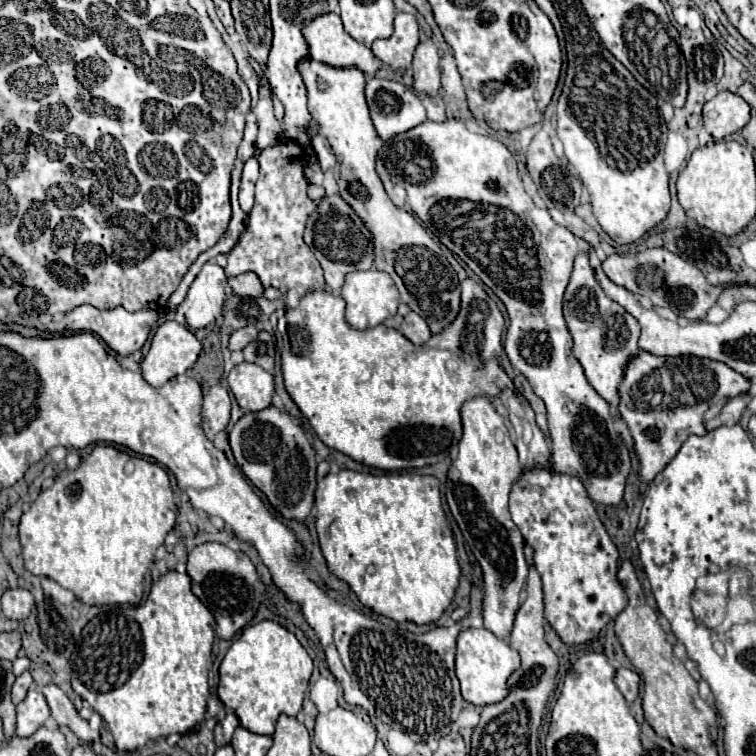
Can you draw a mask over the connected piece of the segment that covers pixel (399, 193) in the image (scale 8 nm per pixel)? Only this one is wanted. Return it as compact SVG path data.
M386 179L384 181L384 189L386 189L388 197L394 201L396 207L404 207L406 205L406 191L404 191L402 185L396 185L396 183L392 183L392 181Z

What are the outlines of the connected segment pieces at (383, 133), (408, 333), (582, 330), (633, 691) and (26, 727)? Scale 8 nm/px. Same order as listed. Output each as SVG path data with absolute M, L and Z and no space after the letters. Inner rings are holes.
M368 79L366 101L374 129L382 141L426 121L426 109L420 97L398 81Z
M412 311L404 317L404 323L398 327L398 331L406 339L410 339L414 345L422 345L432 337L432 331L430 331L428 323L418 313L412 313Z
M578 253L574 261L574 271L564 293L564 319L574 339L574 357L582 365L588 383L610 405L610 409L616 411L616 405L620 401L618 383L622 379L624 365L638 353L636 343L640 337L640 325L630 313L626 313L624 307L604 295L594 279L594 271L588 263L586 253Z
M616 669L616 675L614 675L614 683L616 687L620 689L620 693L624 695L624 699L628 703L632 703L636 697L638 697L638 685L640 685L640 677L636 671L630 671L630 669Z
M30 689L26 699L16 705L16 715L18 715L16 735L28 737L38 727L42 727L46 723L46 719L50 717L50 707L48 707L48 703L40 691Z

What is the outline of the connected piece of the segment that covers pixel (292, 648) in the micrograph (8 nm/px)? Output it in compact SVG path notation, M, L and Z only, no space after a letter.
M276 621L254 623L232 641L220 663L218 697L232 709L240 725L258 735L272 735L280 713L296 717L312 675L312 659L294 633Z

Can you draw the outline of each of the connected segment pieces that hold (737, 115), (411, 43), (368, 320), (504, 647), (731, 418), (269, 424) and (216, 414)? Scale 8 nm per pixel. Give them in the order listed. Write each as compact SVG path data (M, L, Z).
M730 91L718 93L704 105L704 129L714 139L724 139L740 131L750 119L748 103Z
M398 13L394 19L394 33L388 39L376 39L372 53L394 73L408 73L412 55L420 43L418 21L410 13Z
M368 269L368 271L352 271L346 275L344 287L342 287L342 299L346 301L346 321L354 329L370 329L384 319L396 315L398 307L398 289L392 283L392 279L378 269Z
M468 627L456 641L456 677L462 687L462 697L472 705L498 703L508 695L506 679L520 667L520 655L504 639L498 639L484 627Z
M750 393L740 395L740 397L732 397L722 407L722 411L716 417L712 417L710 421L706 421L706 429L708 431L714 431L716 427L722 427L722 425L736 425L740 421L740 415L742 415L742 411L744 411L744 407L748 405L750 399L752 399Z
M274 405L264 409L264 411L256 411L256 413L246 413L244 417L238 419L238 423L232 427L232 431L228 433L230 437L230 447L232 453L236 457L238 467L242 469L242 473L268 497L270 505L274 507L274 511L278 515L282 515L286 521L304 521L314 505L314 489L316 489L316 461L314 461L314 449L308 443L308 439L302 433L302 427L298 427L292 417L288 413L280 413Z
M214 385L204 397L202 427L206 437L212 441L220 431L226 429L230 421L230 395L222 385Z

